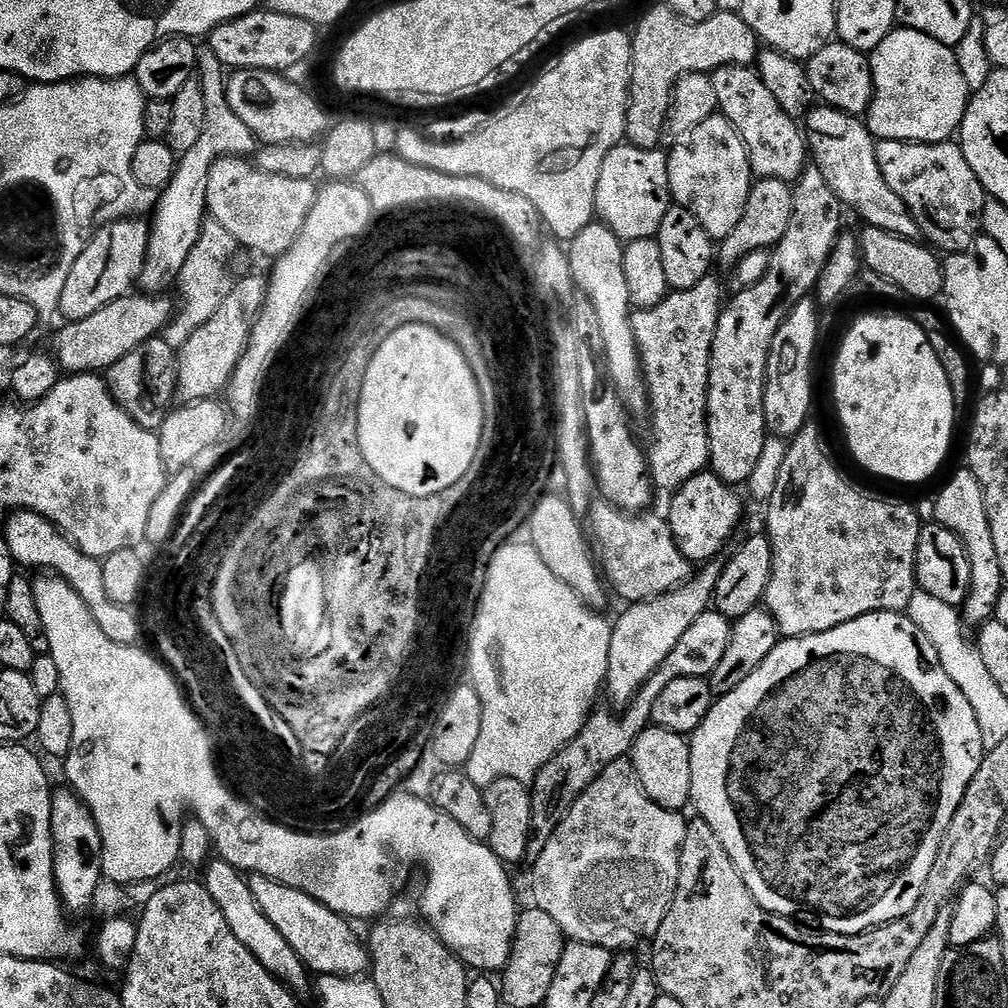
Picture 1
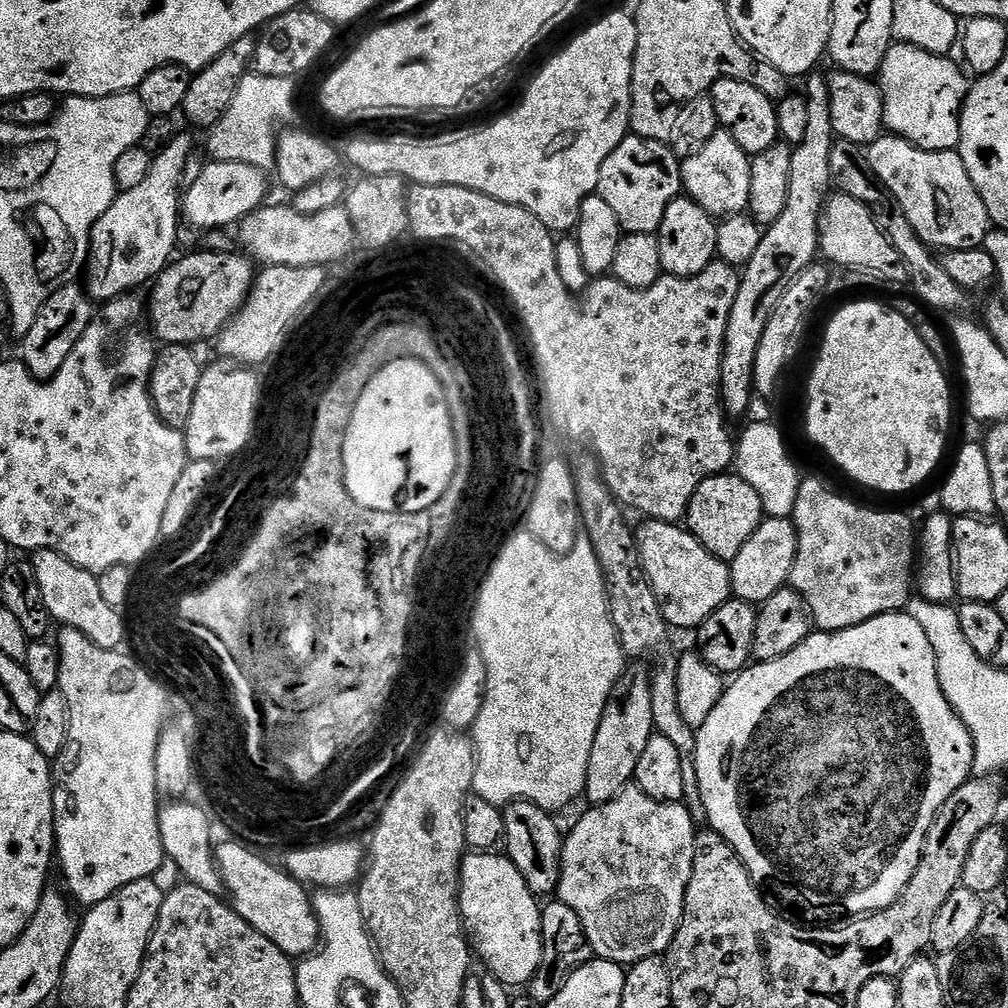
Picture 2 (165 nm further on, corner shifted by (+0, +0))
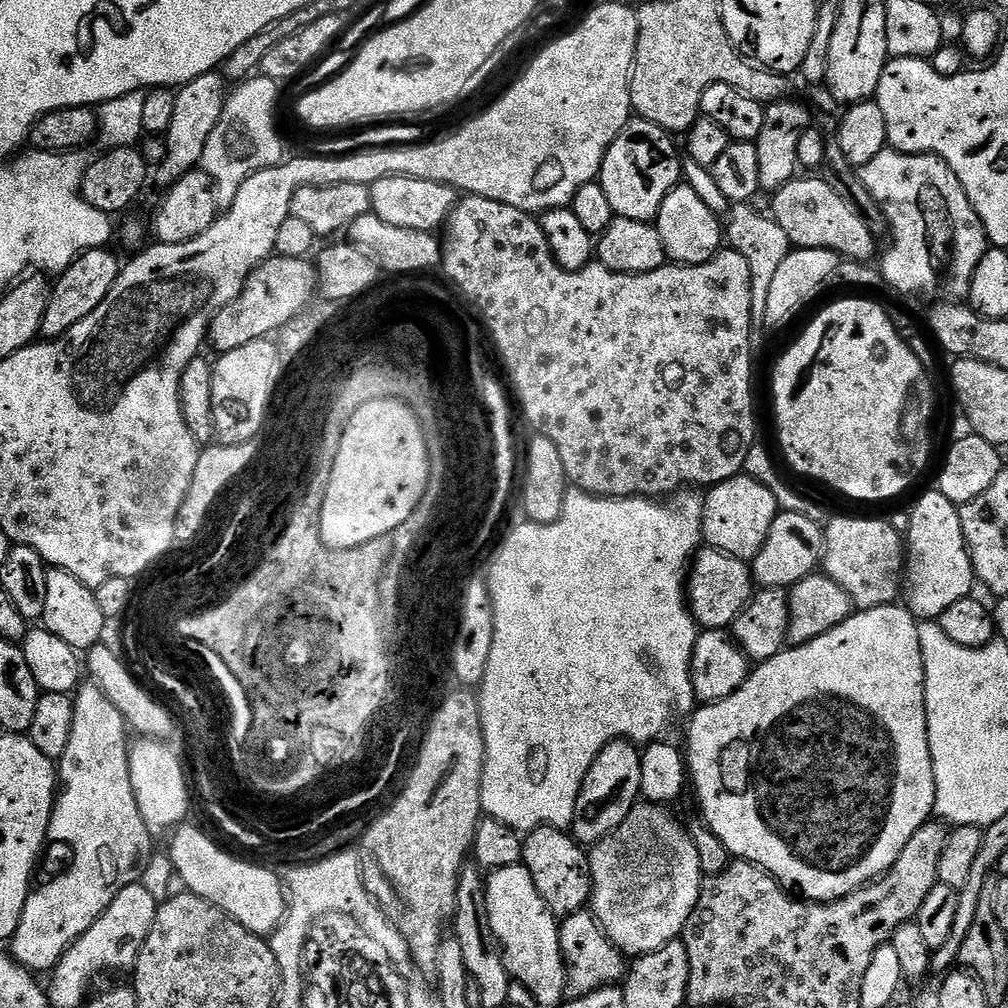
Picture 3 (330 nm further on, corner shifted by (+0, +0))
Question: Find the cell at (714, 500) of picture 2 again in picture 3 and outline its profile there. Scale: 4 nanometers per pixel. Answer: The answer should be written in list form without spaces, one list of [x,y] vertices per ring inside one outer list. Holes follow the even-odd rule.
[[[745,474],[718,482],[707,489],[702,496],[704,509],[700,519],[700,535],[707,547],[725,552],[736,560],[750,562],[762,550],[770,526],[778,515],[775,496],[762,482]]]

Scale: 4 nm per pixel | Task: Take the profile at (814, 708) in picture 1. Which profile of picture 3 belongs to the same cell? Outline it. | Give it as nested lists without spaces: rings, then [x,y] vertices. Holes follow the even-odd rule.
[[[887,604],[881,608],[860,610],[849,616],[846,622],[834,626],[834,630],[814,638],[814,642],[785,647],[783,652],[764,664],[756,664],[748,673],[748,681],[734,695],[717,704],[697,707],[690,719],[686,767],[691,787],[696,787],[696,796],[700,799],[699,811],[704,823],[726,846],[729,854],[766,869],[785,892],[799,894],[805,901],[831,904],[833,900],[840,900],[857,888],[879,880],[891,870],[894,862],[898,862],[898,854],[902,854],[906,842],[910,842],[910,838],[914,838],[917,830],[929,823],[933,815],[936,783],[926,722],[924,663],[918,642],[918,621],[907,607]]]

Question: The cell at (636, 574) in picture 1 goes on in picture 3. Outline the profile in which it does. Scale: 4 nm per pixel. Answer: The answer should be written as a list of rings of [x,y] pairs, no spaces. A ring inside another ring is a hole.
[[[705,547],[697,551],[686,577],[686,603],[701,629],[731,629],[738,614],[753,596],[752,570],[745,561],[736,560],[725,552],[717,552],[715,548]]]

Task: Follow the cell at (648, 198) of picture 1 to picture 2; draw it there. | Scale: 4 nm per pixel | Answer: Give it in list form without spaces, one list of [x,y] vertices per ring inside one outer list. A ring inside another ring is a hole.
[[[631,134],[624,137],[624,141],[613,150],[610,158],[606,158],[606,162],[602,162],[598,194],[610,205],[610,210],[614,210],[620,227],[625,233],[655,233],[659,229],[662,218],[666,214],[666,206],[670,206],[670,202],[682,192],[680,165],[681,161],[675,151],[665,141],[647,140]]]

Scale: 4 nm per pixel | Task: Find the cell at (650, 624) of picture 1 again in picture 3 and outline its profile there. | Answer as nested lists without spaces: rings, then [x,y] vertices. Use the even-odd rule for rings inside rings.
[[[611,740],[602,754],[590,766],[578,794],[578,802],[572,819],[571,835],[581,845],[591,846],[606,838],[630,814],[630,810],[641,799],[642,762],[641,749],[631,740]]]

